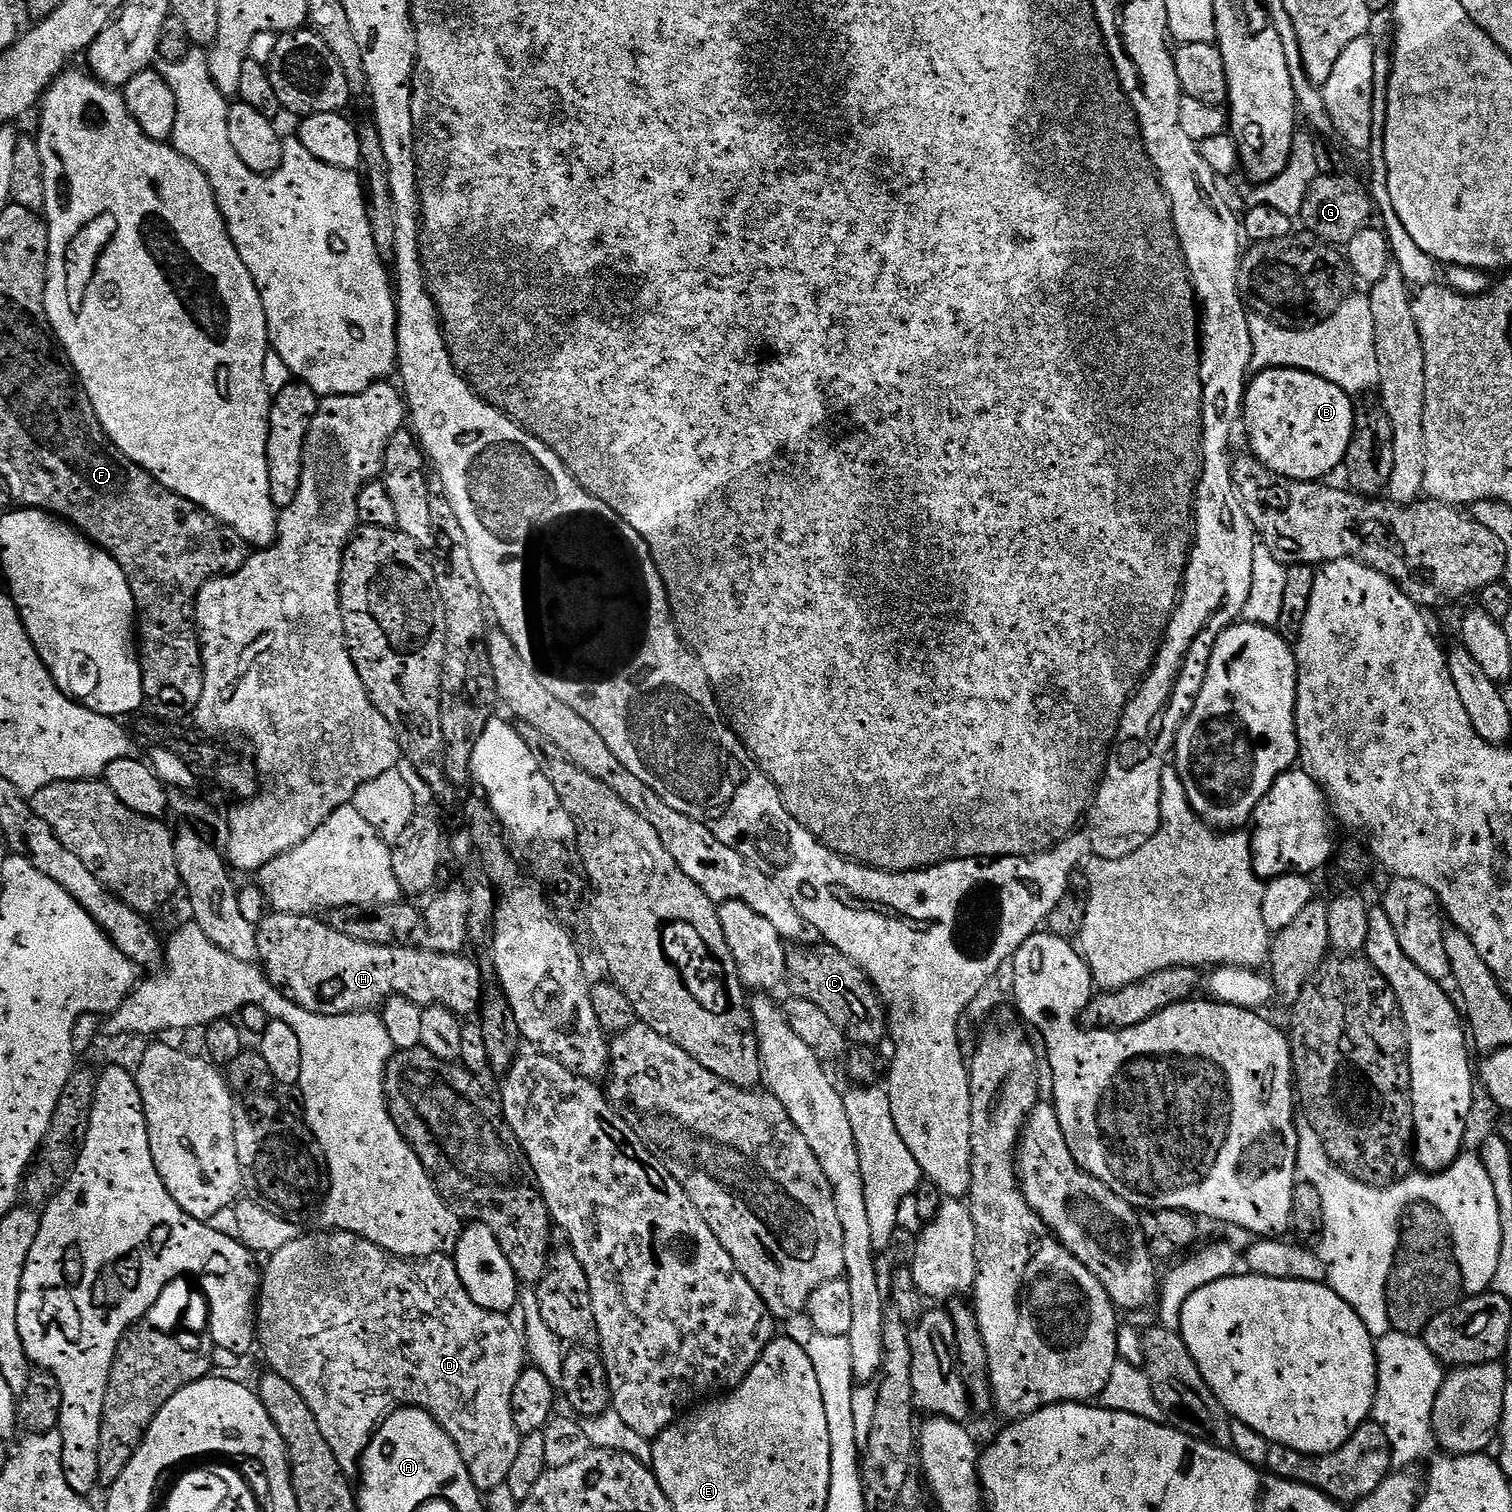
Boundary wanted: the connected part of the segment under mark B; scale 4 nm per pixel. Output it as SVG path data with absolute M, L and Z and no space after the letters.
M1271 368L1255 373L1244 394L1243 419L1248 419L1248 444L1251 455L1260 460L1274 475L1285 480L1323 481L1335 468L1339 469L1348 453L1352 427L1357 409L1352 408L1353 397L1341 390L1334 380L1323 380L1300 368Z

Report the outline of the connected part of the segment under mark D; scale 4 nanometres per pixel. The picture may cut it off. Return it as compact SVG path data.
M319 1231L313 1236L297 1235L294 1242L286 1242L282 1250L267 1257L268 1265L263 1265L260 1277L256 1327L258 1348L259 1351L264 1351L264 1356L268 1359L267 1367L286 1382L290 1382L290 1386L294 1386L294 1390L298 1390L298 1394L306 1398L306 1406L310 1406L310 1414L318 1418L318 1427L322 1429L322 1435L330 1445L338 1466L342 1466L342 1470L350 1478L355 1477L360 1471L360 1460L366 1446L371 1442L380 1423L396 1409L411 1406L426 1410L442 1426L442 1430L450 1434L454 1446L458 1446L458 1454L462 1454L462 1462L466 1462L466 1470L470 1470L474 1486L481 1494L493 1492L498 1486L507 1484L510 1466L514 1466L514 1457L518 1455L518 1446L522 1439L518 1426L514 1426L514 1414L510 1410L514 1386L526 1367L526 1349L521 1329L517 1325L515 1328L505 1313L486 1310L478 1306L474 1298L470 1298L466 1286L462 1286L462 1278L458 1278L456 1262L451 1255L439 1252L433 1256L425 1256L423 1260L409 1260L390 1254L353 1232Z

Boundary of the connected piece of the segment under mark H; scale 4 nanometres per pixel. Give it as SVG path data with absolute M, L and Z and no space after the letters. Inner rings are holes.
M273 911L265 915L256 929L259 963L270 983L283 992L298 1006L323 1016L345 1016L351 1012L367 1012L383 1005L391 996L401 996L410 1002L427 1006L443 1004L461 1018L477 1011L485 995L484 980L480 968L472 960L463 960L463 955L447 956L444 952L430 952L416 946L374 946L366 942L354 942L346 934L338 934L323 919L312 914Z

